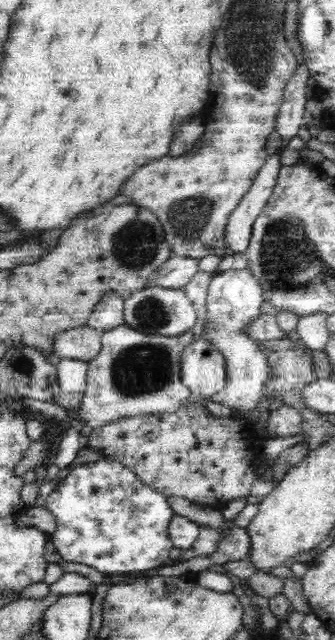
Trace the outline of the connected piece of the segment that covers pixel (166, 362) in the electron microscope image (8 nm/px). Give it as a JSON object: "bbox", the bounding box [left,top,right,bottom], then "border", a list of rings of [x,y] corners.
{"bbox":[70,324,194,428],"border":[[[120,324],[118,327],[103,332],[101,335],[101,349],[99,355],[96,355],[96,358],[90,359],[87,362],[85,390],[83,391],[84,397],[82,397],[82,405],[80,405],[80,409],[76,411],[70,411],[71,419],[73,417],[78,418],[84,424],[90,425],[90,427],[95,428],[106,425],[108,422],[116,421],[117,419],[126,416],[133,416],[136,414],[151,414],[156,412],[169,412],[170,410],[179,408],[181,406],[181,403],[190,395],[189,389],[182,383],[182,380],[180,379],[180,353],[184,351],[184,347],[186,347],[193,339],[194,331],[191,331],[191,329],[177,336],[166,337],[163,335],[147,334],[138,331],[126,324]]]}

